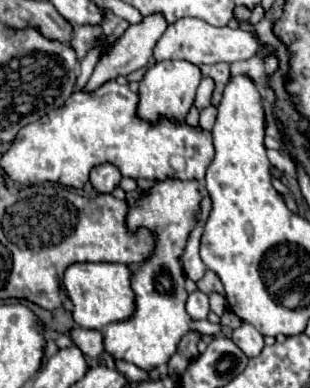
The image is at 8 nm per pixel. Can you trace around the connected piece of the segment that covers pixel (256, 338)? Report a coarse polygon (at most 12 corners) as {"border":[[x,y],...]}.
{"border":[[249,323],[233,331],[233,343],[257,357],[265,347],[263,335]]}

